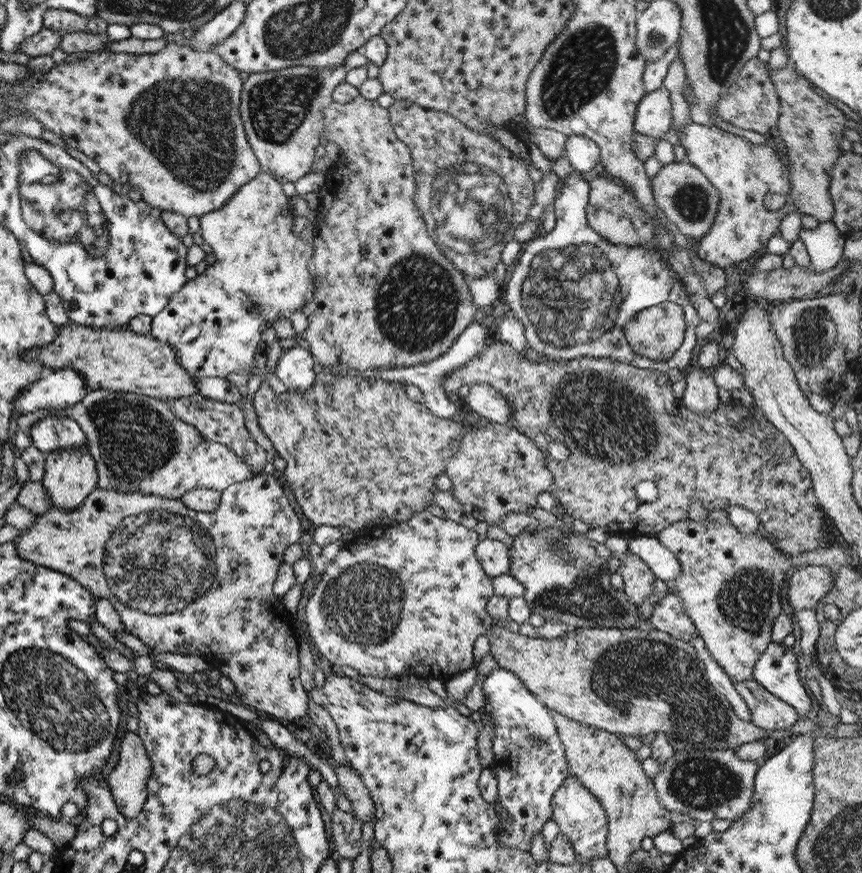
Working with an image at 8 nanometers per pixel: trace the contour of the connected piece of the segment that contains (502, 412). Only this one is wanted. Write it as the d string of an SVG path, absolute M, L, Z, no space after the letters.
M473 383L468 386L467 397L463 403L467 404L473 412L483 416L489 422L510 426L512 410L509 403L493 390L487 383Z

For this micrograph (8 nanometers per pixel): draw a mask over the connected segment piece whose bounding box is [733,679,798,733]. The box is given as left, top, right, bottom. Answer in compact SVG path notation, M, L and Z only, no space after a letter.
M751 679L734 682L734 689L750 710L750 721L766 732L785 729L797 722L796 710L773 696L768 690Z

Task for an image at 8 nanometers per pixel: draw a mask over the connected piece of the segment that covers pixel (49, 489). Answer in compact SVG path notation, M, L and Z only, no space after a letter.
M57 449L45 453L44 473L40 480L53 507L70 511L76 509L83 499L96 488L96 468L87 451Z

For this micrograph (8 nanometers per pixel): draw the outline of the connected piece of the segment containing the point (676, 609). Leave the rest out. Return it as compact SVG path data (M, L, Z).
M667 593L664 597L658 598L656 603L653 603L648 626L688 643L692 642L696 635L695 627L685 614L680 598L672 593Z

